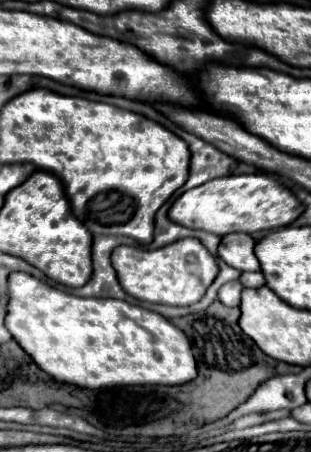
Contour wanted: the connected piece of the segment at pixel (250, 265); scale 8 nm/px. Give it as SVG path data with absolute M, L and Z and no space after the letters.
M226 234L220 240L218 256L240 272L260 270L258 258L254 256L254 240L248 234Z

